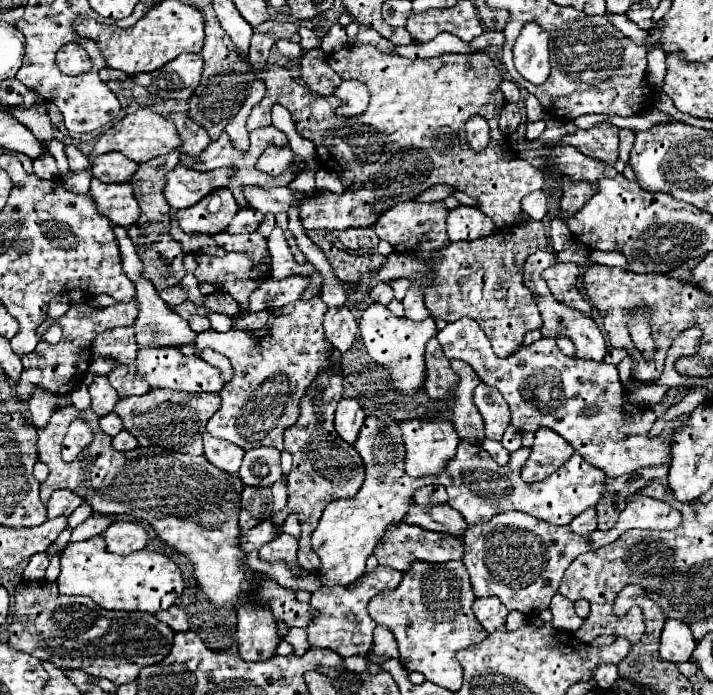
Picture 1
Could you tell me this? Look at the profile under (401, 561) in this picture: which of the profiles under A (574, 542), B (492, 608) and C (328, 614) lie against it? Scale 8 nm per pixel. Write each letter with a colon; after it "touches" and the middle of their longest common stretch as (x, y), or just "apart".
A: touches (463, 547)
B: apart
C: touches (391, 567)

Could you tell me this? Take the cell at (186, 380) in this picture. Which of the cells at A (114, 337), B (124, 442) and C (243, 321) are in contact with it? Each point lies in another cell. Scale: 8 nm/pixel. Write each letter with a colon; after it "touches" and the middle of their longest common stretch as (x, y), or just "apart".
A: touches (135, 355)
B: apart
C: apart

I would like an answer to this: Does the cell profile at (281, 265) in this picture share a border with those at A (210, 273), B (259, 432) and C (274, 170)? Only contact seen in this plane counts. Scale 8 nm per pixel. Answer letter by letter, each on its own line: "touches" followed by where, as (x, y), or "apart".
A: touches (270, 265)
B: touches (309, 298)
C: apart

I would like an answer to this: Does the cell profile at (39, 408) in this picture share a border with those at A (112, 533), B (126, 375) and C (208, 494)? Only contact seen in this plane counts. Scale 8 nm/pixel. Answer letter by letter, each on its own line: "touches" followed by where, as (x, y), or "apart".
A: apart
B: apart
C: touches (48, 420)

